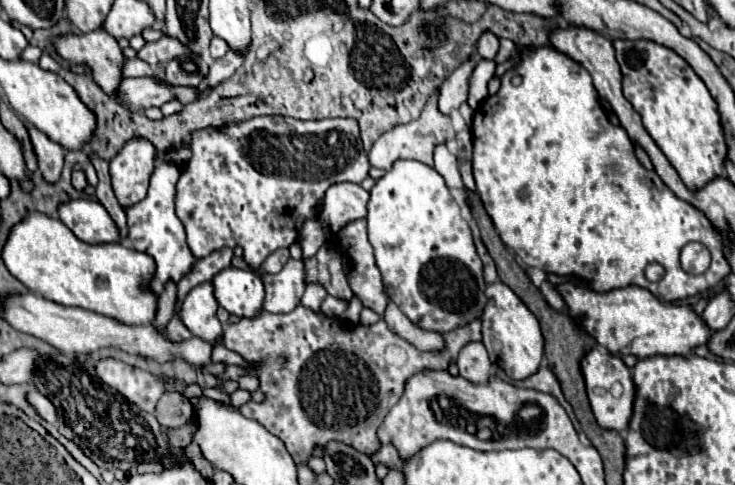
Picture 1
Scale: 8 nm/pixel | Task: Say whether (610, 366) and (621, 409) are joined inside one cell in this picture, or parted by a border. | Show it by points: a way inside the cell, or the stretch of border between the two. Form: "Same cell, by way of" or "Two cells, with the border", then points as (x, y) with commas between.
Same cell, by way of (627, 386)

